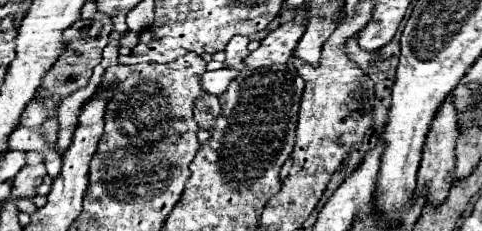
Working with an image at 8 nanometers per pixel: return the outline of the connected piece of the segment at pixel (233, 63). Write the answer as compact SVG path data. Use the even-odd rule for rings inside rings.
M244 35L232 37L230 43L228 43L226 49L224 49L224 53L226 53L224 67L232 67L232 69L242 69L242 67L246 67L244 61L246 61L246 57L250 55L250 51L248 51L246 45L248 45L248 37L244 37Z

